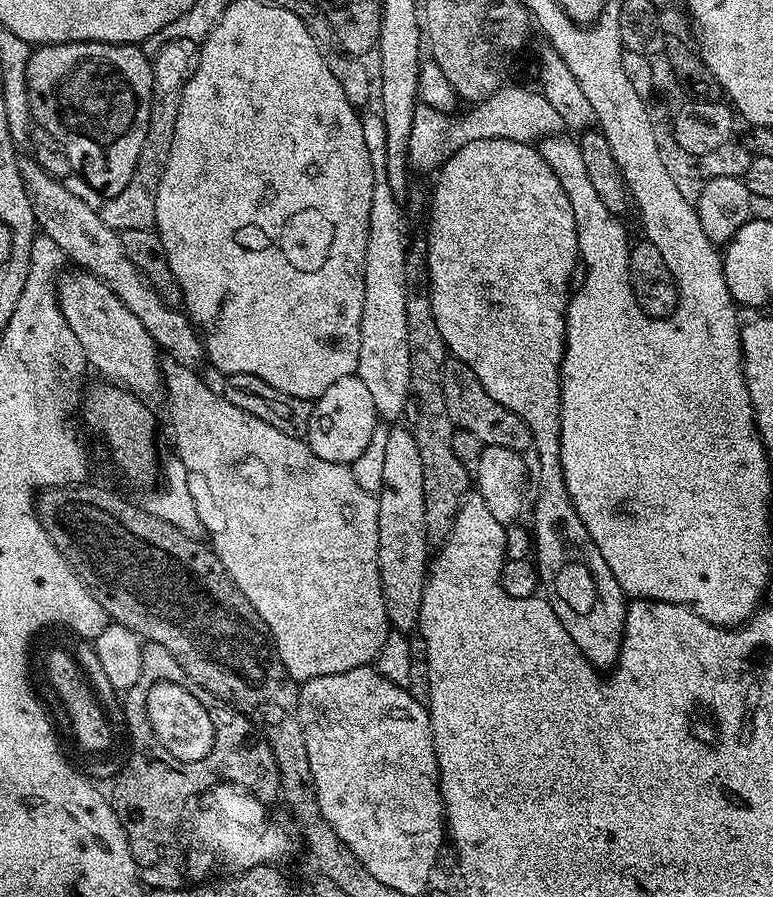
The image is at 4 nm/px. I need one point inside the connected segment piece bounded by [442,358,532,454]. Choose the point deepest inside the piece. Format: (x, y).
(470, 407)

